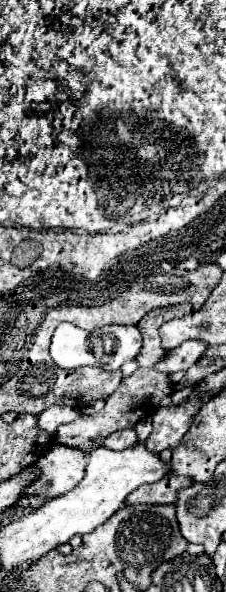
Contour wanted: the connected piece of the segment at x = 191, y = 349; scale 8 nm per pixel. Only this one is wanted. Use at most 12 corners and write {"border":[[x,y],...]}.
{"border":[[184,341],[156,365],[162,373],[186,371],[200,355],[206,343]]}

